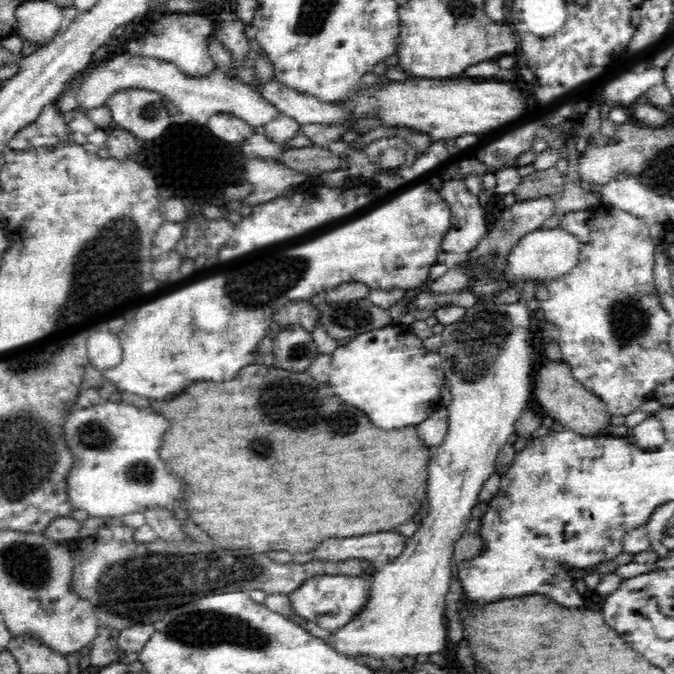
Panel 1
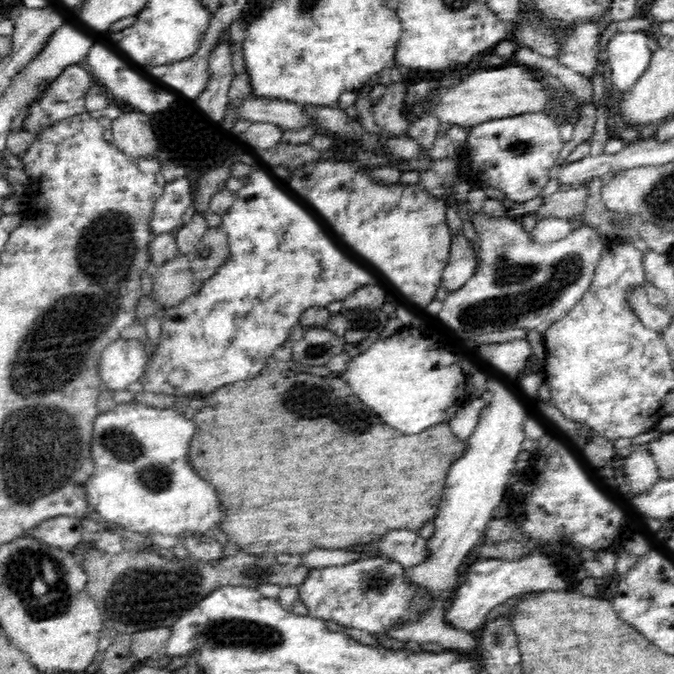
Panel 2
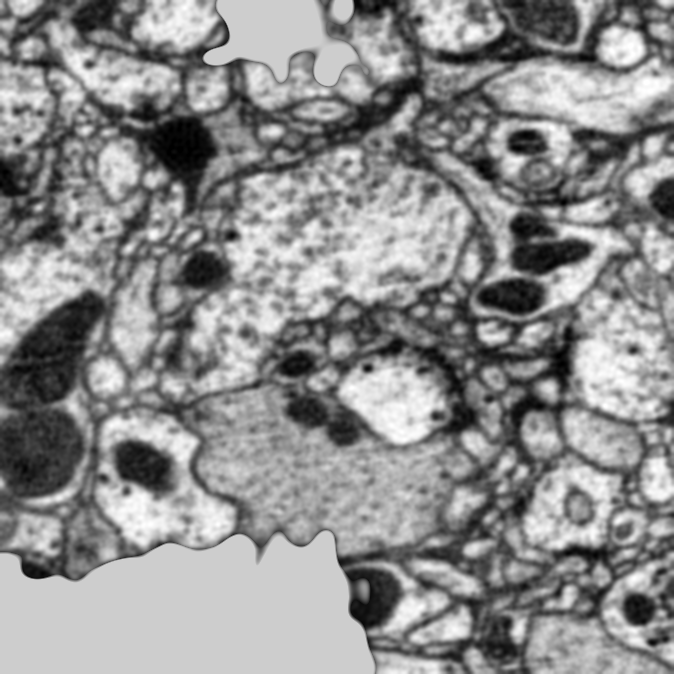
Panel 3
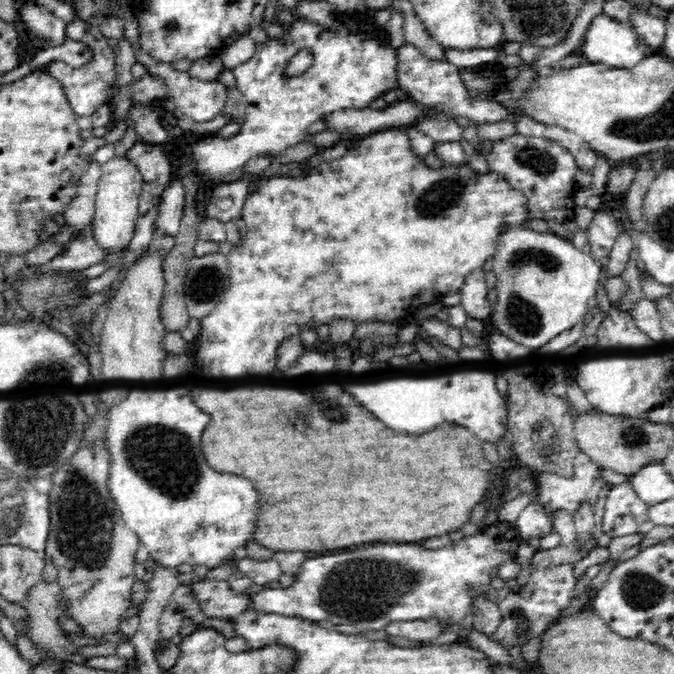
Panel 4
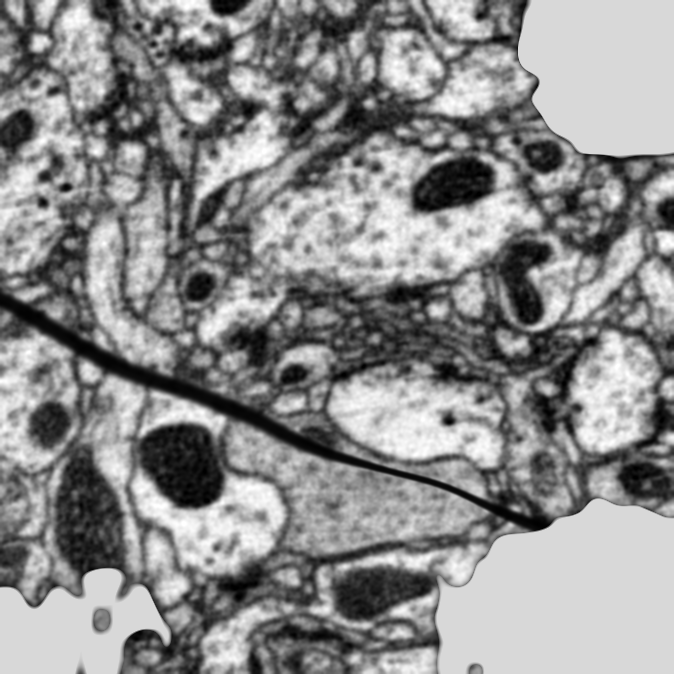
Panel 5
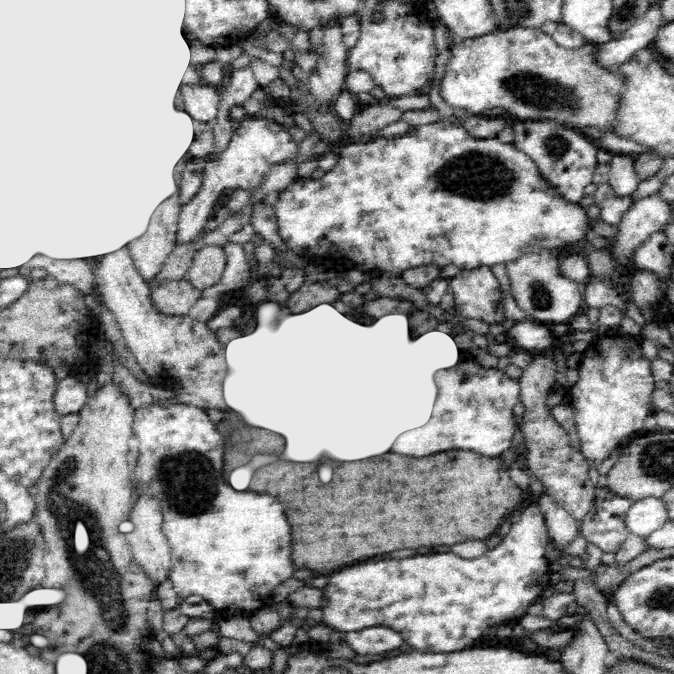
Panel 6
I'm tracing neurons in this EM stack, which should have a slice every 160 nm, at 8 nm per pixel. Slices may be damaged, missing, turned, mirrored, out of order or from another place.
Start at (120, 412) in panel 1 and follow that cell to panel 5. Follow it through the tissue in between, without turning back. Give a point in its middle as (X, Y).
(224, 524)

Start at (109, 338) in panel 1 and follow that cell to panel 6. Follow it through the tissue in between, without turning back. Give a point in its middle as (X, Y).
(70, 396)

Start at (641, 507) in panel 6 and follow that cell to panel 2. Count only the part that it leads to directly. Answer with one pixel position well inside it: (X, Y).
(641, 471)

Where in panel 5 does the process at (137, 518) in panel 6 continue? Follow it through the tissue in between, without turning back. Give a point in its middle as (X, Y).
(172, 586)

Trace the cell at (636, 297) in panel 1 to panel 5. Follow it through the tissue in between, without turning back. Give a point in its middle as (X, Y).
(613, 398)

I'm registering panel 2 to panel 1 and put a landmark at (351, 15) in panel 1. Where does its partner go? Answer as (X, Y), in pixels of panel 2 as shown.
(341, 12)

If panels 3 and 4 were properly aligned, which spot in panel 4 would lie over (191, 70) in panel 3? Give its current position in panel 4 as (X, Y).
(192, 79)

